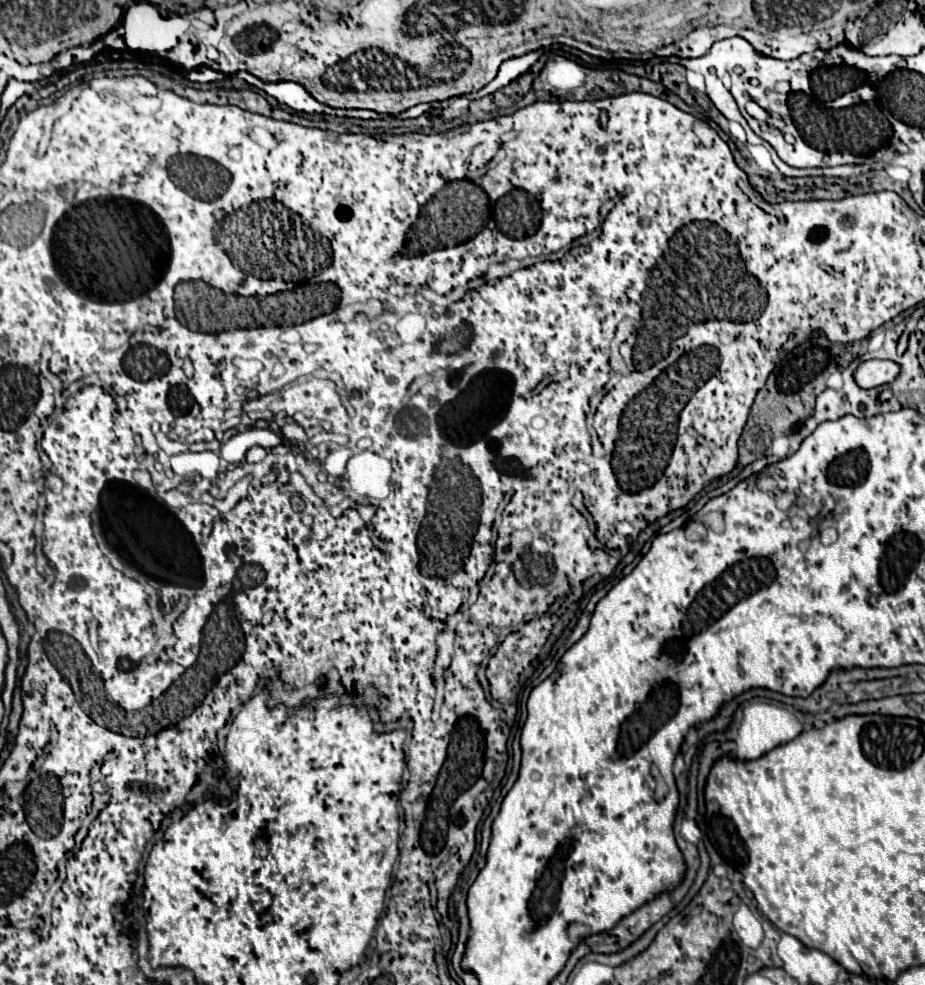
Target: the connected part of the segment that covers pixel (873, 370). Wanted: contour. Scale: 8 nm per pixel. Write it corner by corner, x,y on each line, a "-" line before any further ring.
872,359
858,365
858,369
854,371
854,381
862,389
874,389
874,387
894,381
898,373
900,373
900,367
894,361

